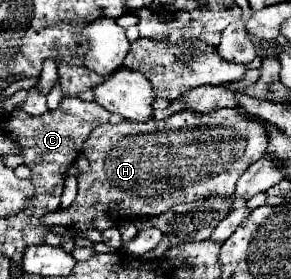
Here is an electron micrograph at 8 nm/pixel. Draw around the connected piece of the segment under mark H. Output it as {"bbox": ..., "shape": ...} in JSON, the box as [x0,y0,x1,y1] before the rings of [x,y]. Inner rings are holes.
{"bbox":[43,109,269,229],"shape":[[[219,109],[207,115],[193,115],[189,111],[175,113],[165,121],[147,121],[147,123],[129,123],[123,121],[119,125],[101,125],[93,129],[93,135],[87,139],[83,155],[89,159],[91,169],[79,175],[79,193],[67,211],[49,213],[43,223],[65,225],[71,229],[87,229],[93,227],[93,219],[99,211],[111,211],[115,207],[121,209],[121,215],[127,219],[133,217],[153,217],[169,211],[179,203],[191,203],[205,195],[217,195],[217,187],[221,187],[221,195],[231,195],[235,191],[237,179],[243,171],[261,159],[267,151],[269,129],[259,119],[245,117],[237,109]]]}

